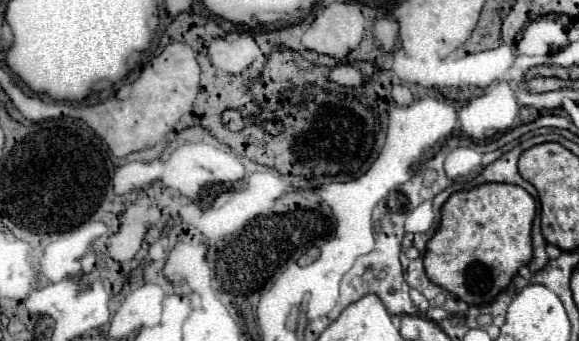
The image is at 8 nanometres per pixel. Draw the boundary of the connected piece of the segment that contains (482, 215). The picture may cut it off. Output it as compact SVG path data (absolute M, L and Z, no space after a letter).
M482 183L474 189L456 191L448 197L442 207L440 227L432 235L424 251L426 275L432 283L448 289L454 297L466 301L468 305L480 305L492 301L516 275L520 265L526 265L532 259L532 221L536 215L536 201L532 195L510 183Z

